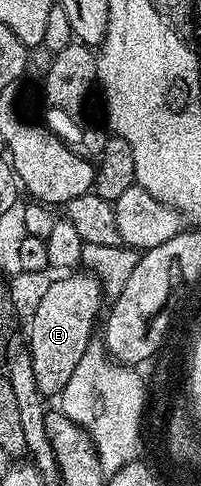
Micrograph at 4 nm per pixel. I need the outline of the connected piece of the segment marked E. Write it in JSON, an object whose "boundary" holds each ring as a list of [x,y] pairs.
{"boundary":[[[74,269],[63,275],[66,275],[63,279],[47,285],[46,292],[39,297],[38,304],[34,307],[34,316],[30,319],[28,346],[32,357],[32,369],[36,373],[38,392],[44,397],[61,396],[64,385],[68,385],[68,380],[72,378],[72,369],[80,365],[80,357],[95,338],[94,322],[98,319],[98,310],[102,307],[102,299],[104,300],[104,292],[98,276],[89,270]]]}

